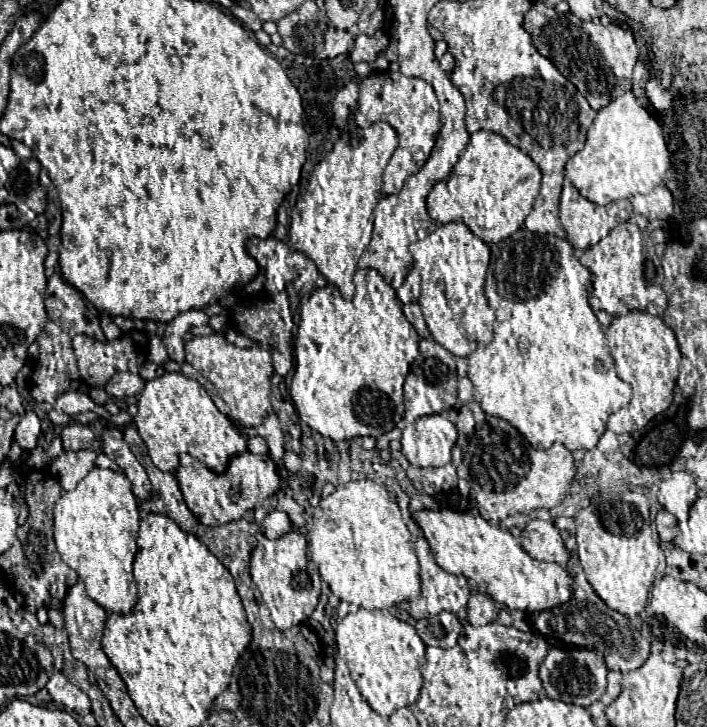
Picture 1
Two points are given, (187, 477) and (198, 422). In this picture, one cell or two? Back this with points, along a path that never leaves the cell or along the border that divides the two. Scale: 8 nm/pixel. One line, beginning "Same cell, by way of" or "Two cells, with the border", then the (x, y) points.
Two cells, with the border (175, 474), (179, 469), (179, 458), (183, 454), (191, 455), (204, 467), (222, 474), (226, 471), (234, 457), (248, 451)

